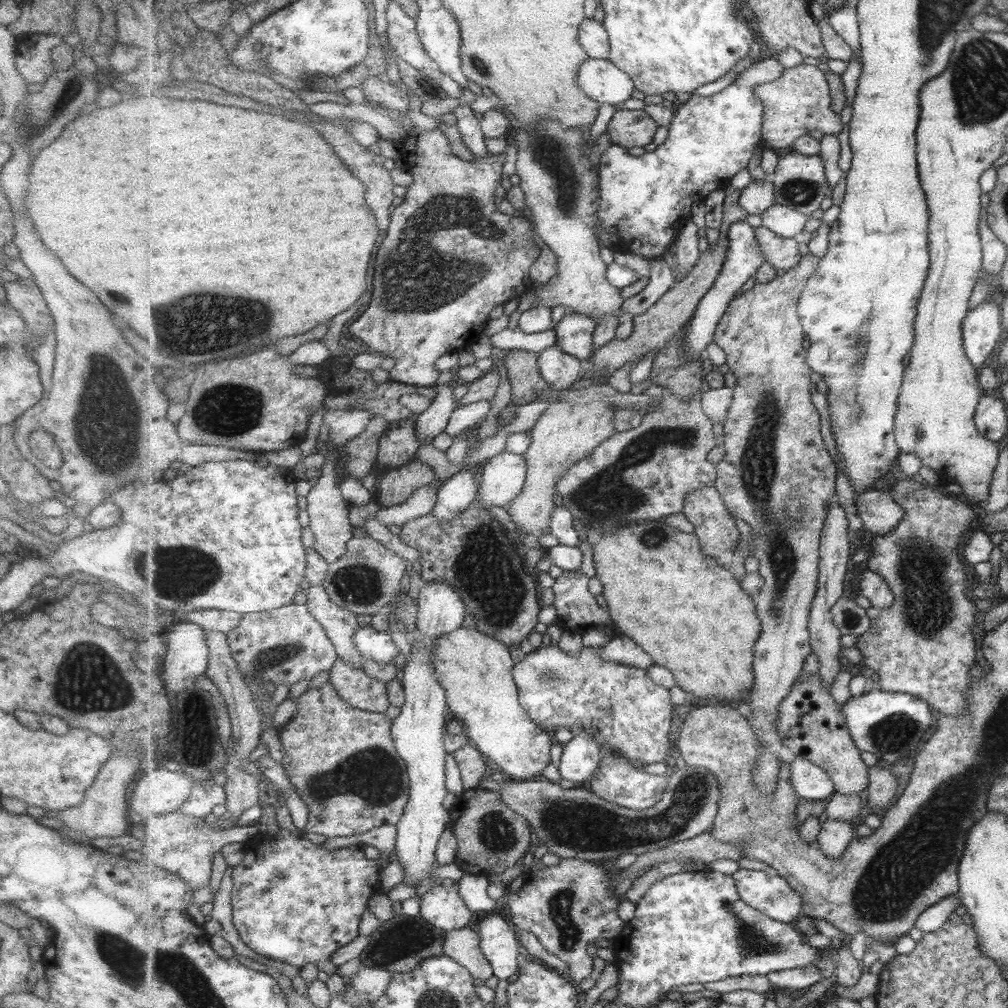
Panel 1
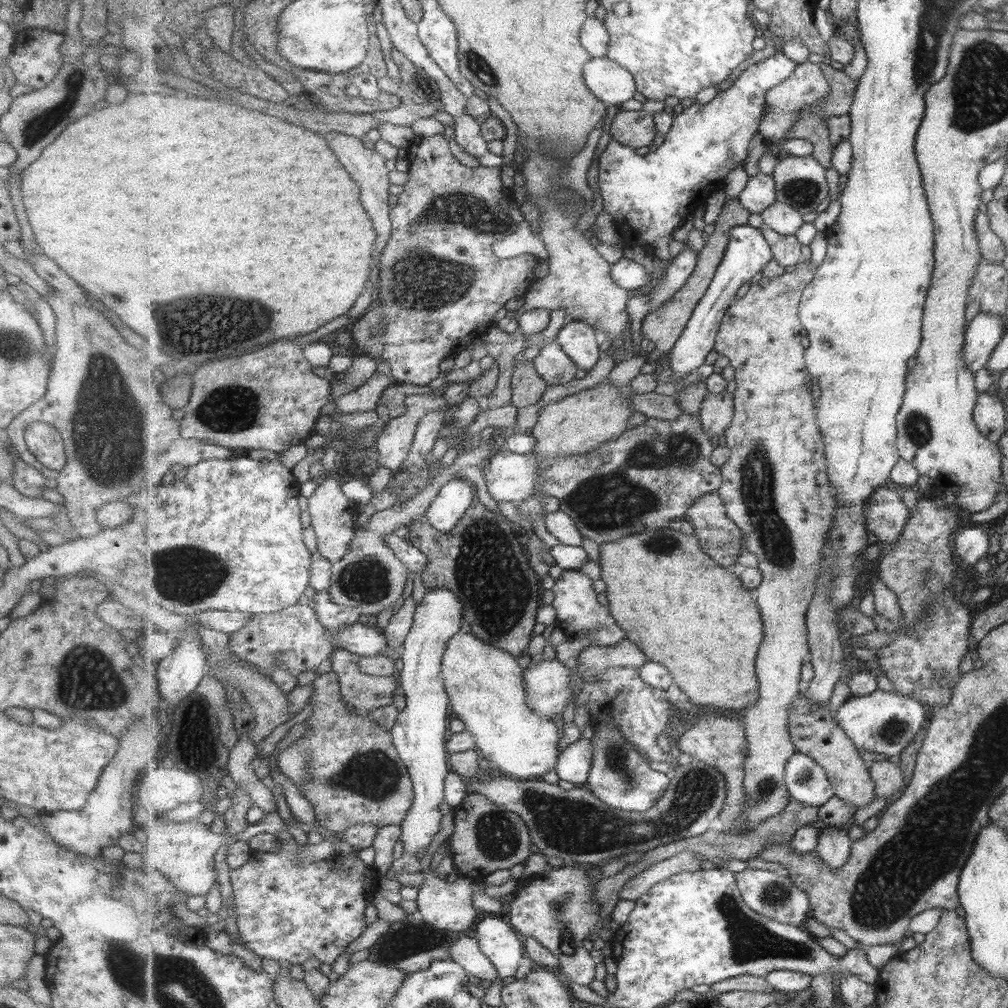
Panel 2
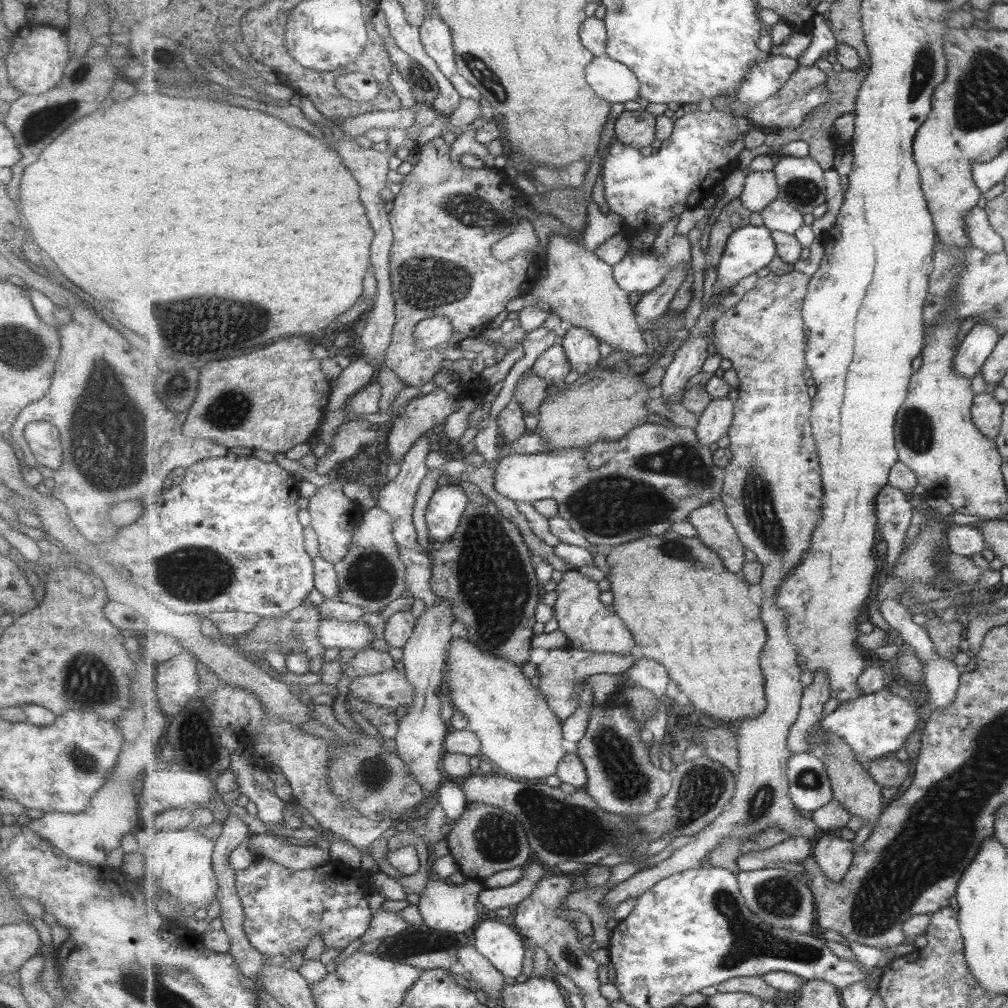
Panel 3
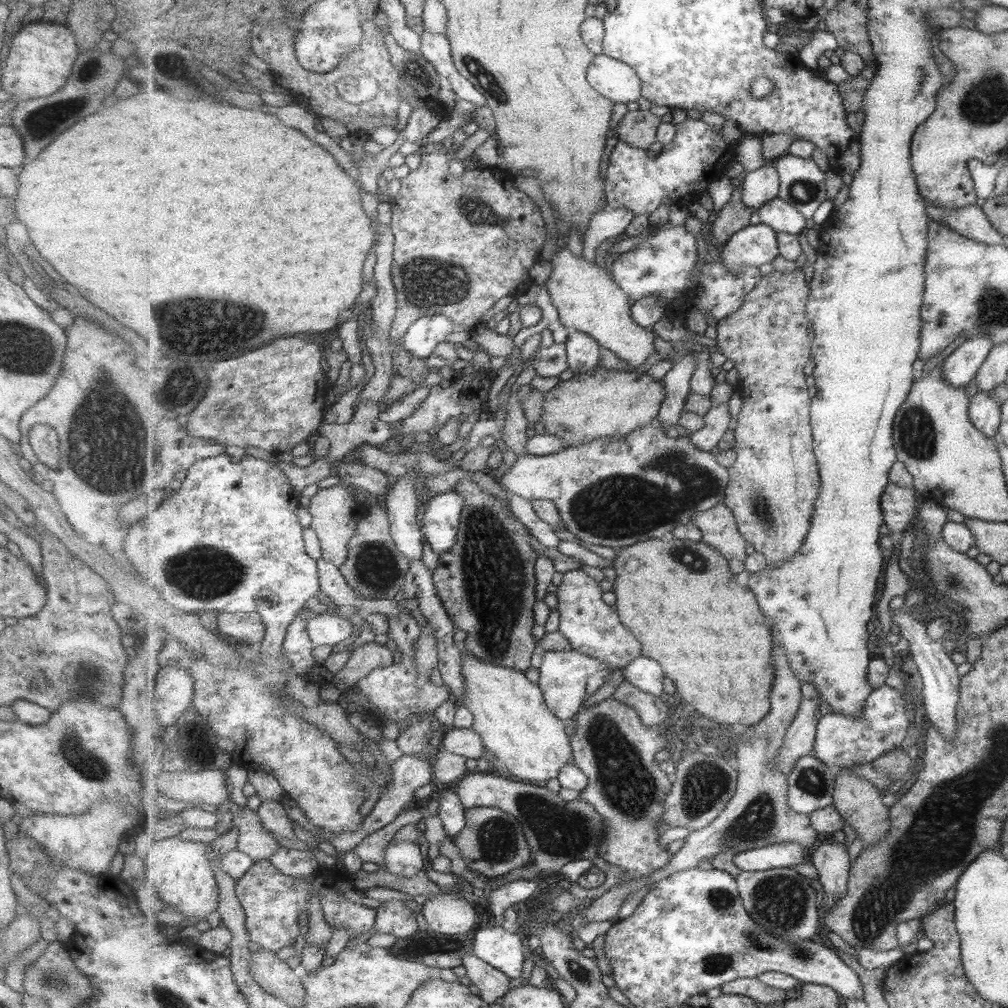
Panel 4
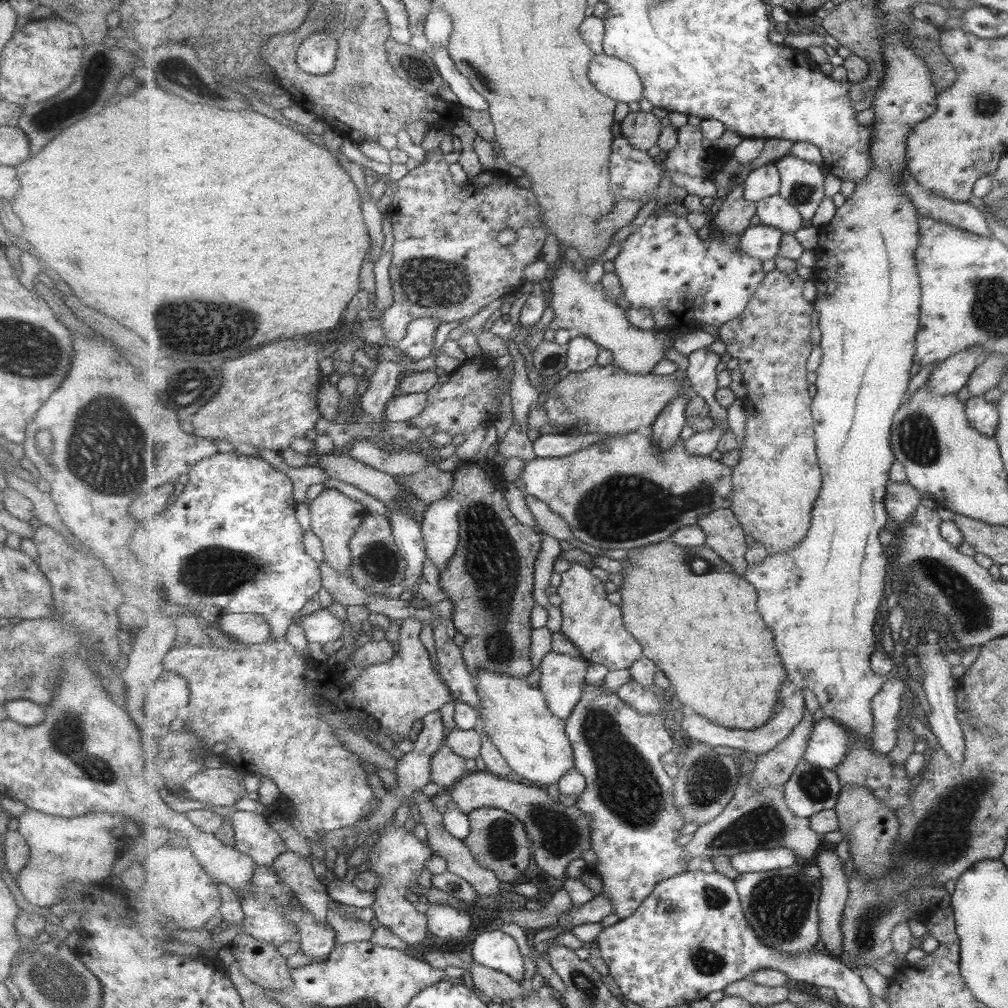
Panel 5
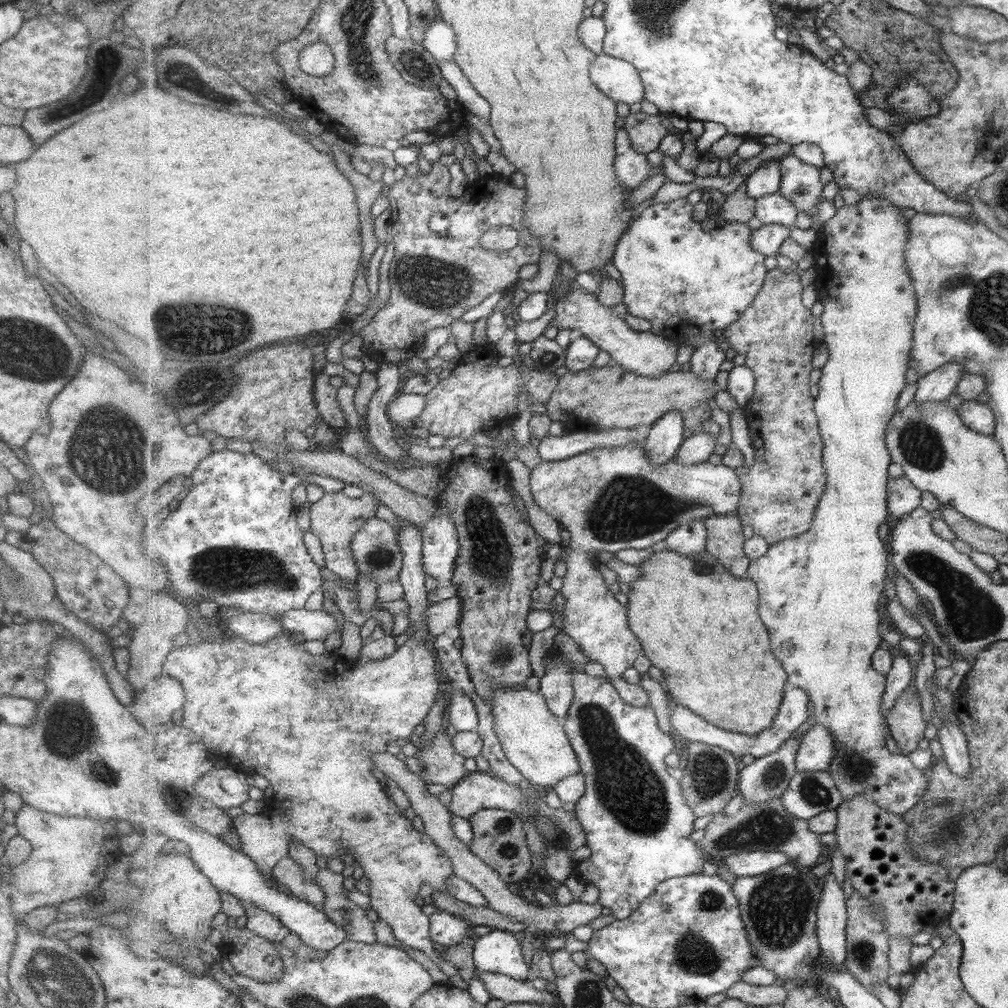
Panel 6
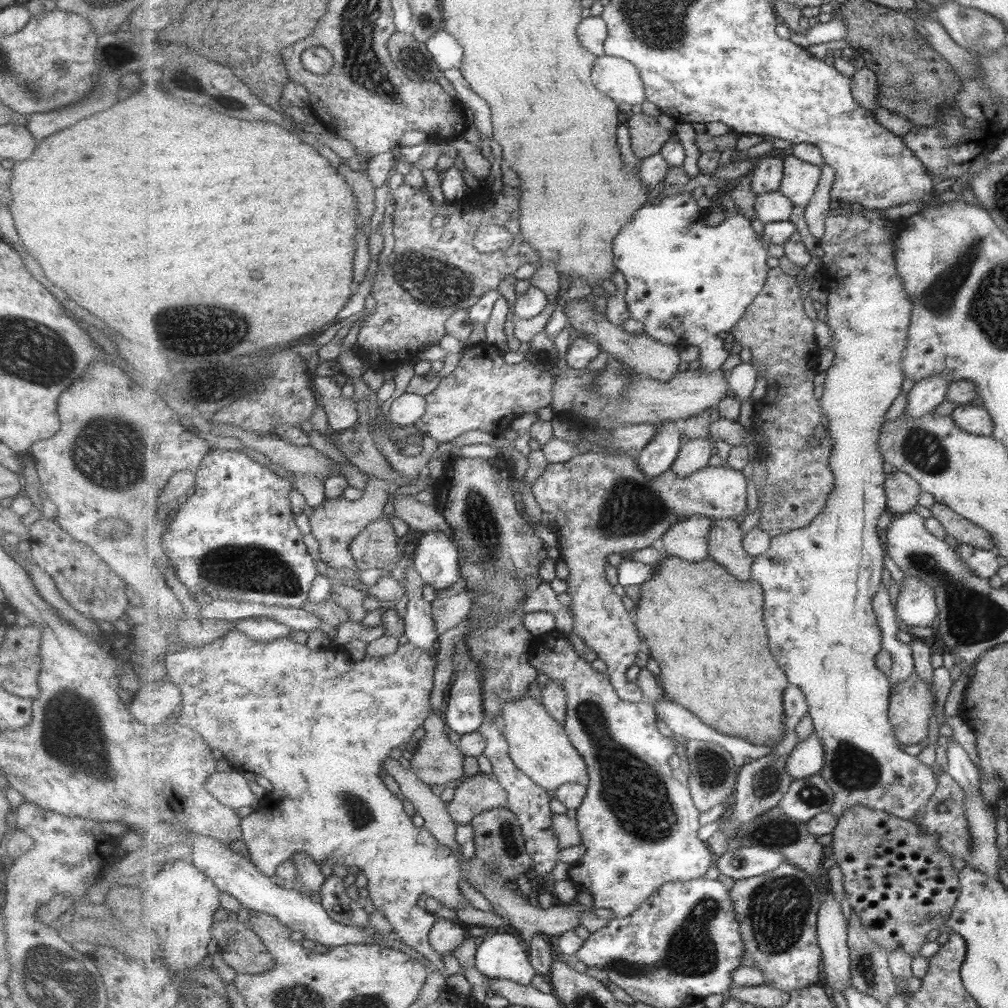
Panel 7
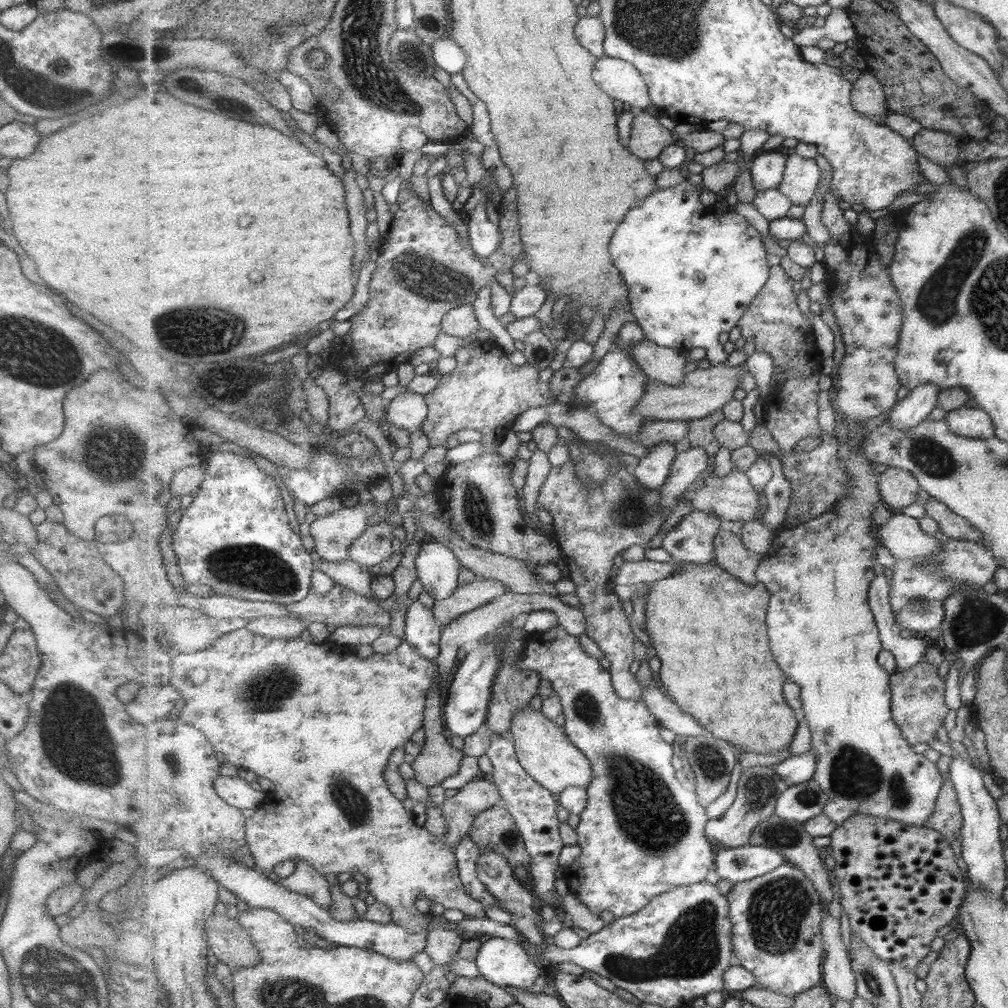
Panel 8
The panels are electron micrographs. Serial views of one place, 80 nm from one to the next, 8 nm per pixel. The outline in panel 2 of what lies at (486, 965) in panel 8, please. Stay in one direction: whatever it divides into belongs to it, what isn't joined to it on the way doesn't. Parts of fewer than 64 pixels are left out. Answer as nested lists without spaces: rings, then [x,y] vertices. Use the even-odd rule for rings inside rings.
[[[488,916],[479,921],[476,928],[481,950],[497,968],[499,978],[515,975],[523,956],[523,942],[517,932],[501,918]]]

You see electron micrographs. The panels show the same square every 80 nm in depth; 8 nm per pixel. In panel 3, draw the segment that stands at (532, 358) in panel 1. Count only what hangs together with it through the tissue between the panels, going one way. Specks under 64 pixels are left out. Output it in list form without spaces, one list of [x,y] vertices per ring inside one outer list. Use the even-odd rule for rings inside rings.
[[[530,369],[518,379],[513,396],[525,413],[537,413],[549,397],[548,386],[547,380]]]

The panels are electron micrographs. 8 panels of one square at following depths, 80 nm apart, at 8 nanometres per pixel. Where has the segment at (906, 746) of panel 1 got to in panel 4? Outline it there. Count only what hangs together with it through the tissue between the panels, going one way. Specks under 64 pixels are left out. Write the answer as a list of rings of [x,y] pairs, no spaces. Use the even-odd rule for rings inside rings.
[[[884,685],[875,689],[875,692],[869,695],[869,699],[865,702],[863,711],[865,711],[863,718],[853,718],[853,716],[831,712],[823,715],[818,725],[813,756],[840,769],[850,768],[856,764],[874,762],[903,744],[912,725],[905,712],[905,700],[895,688]]]

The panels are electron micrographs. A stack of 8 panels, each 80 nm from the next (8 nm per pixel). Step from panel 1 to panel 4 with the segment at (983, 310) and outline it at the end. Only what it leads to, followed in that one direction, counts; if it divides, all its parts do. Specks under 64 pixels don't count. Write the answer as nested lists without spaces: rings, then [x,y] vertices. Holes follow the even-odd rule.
[[[975,334],[954,349],[944,361],[944,379],[949,384],[965,386],[976,376],[981,364],[992,350],[991,340],[985,334]]]

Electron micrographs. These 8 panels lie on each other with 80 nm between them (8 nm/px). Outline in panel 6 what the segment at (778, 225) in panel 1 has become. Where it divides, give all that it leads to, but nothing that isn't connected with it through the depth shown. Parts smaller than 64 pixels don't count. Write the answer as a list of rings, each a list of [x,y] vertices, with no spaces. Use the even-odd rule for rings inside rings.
[[[779,193],[756,200],[756,218],[762,225],[779,224],[792,230],[799,214],[797,210],[791,200]]]

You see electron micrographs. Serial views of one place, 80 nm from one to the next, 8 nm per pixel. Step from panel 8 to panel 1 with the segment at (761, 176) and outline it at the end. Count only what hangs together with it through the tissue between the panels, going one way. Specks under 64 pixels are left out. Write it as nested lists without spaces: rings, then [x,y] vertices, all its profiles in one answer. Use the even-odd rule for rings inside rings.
[[[770,177],[753,180],[742,189],[740,204],[749,215],[760,216],[776,204],[776,187]]]

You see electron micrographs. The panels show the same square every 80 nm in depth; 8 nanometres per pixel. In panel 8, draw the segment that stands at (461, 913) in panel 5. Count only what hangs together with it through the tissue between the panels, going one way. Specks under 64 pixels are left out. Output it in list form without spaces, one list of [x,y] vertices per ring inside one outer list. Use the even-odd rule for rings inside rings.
[[[450,923],[445,926],[433,926],[428,932],[428,943],[425,952],[431,958],[433,966],[455,962],[464,942],[461,933],[452,929]]]

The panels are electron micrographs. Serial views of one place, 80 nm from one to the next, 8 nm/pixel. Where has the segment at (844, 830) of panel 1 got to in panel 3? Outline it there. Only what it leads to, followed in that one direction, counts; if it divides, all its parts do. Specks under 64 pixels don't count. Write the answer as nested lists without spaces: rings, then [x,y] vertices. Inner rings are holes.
[[[825,835],[817,842],[813,856],[822,871],[833,883],[840,881],[848,873],[854,859],[853,842],[840,837]]]

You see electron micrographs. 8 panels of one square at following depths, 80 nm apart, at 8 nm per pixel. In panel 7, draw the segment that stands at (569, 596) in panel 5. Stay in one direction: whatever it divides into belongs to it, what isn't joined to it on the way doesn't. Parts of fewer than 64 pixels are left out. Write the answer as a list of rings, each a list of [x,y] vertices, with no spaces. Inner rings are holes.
[[[592,452],[575,455],[569,462],[549,463],[541,480],[533,484],[533,494],[540,507],[555,520],[560,536],[562,559],[573,574],[567,578],[569,594],[573,597],[570,604],[574,616],[573,634],[580,637],[586,646],[596,652],[596,656],[606,663],[609,677],[617,695],[629,703],[645,701],[643,692],[637,684],[627,680],[627,670],[635,666],[637,652],[645,648],[643,638],[638,631],[634,611],[627,610],[621,602],[621,596],[615,594],[613,584],[609,584],[605,576],[605,568],[609,568],[609,554],[649,548],[655,540],[663,540],[669,529],[692,516],[707,516],[711,519],[732,519],[742,517],[747,510],[747,478],[741,471],[729,466],[707,465],[703,470],[681,478],[675,470],[667,470],[657,480],[651,480],[645,472],[641,472],[638,459],[628,455],[616,456],[613,453]]]

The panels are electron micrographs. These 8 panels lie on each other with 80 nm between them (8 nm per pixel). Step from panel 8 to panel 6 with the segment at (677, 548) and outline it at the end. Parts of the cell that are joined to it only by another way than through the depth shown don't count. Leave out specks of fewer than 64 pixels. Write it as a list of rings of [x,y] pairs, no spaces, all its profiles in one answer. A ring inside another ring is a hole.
[[[702,519],[680,526],[664,542],[667,548],[681,554],[692,555],[707,551],[708,530],[706,524]]]

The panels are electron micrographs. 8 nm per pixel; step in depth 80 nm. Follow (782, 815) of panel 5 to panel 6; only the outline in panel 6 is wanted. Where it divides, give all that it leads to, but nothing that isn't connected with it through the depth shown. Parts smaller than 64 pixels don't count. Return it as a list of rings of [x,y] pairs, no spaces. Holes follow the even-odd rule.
[[[738,792],[723,813],[715,815],[705,828],[704,837],[698,842],[700,850],[715,863],[746,850],[765,850],[784,852],[791,862],[808,867],[819,864],[819,854],[823,850],[819,835],[803,821],[787,812],[782,797],[775,797],[764,803],[748,801]]]

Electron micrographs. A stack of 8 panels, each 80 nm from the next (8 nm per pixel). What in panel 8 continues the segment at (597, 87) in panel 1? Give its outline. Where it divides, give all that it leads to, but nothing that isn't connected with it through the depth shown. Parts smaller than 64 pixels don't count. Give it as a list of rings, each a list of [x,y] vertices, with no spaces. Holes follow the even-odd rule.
[[[605,56],[598,59],[592,75],[614,99],[641,109],[653,106],[654,110],[659,110],[652,104],[649,87],[634,64]]]

